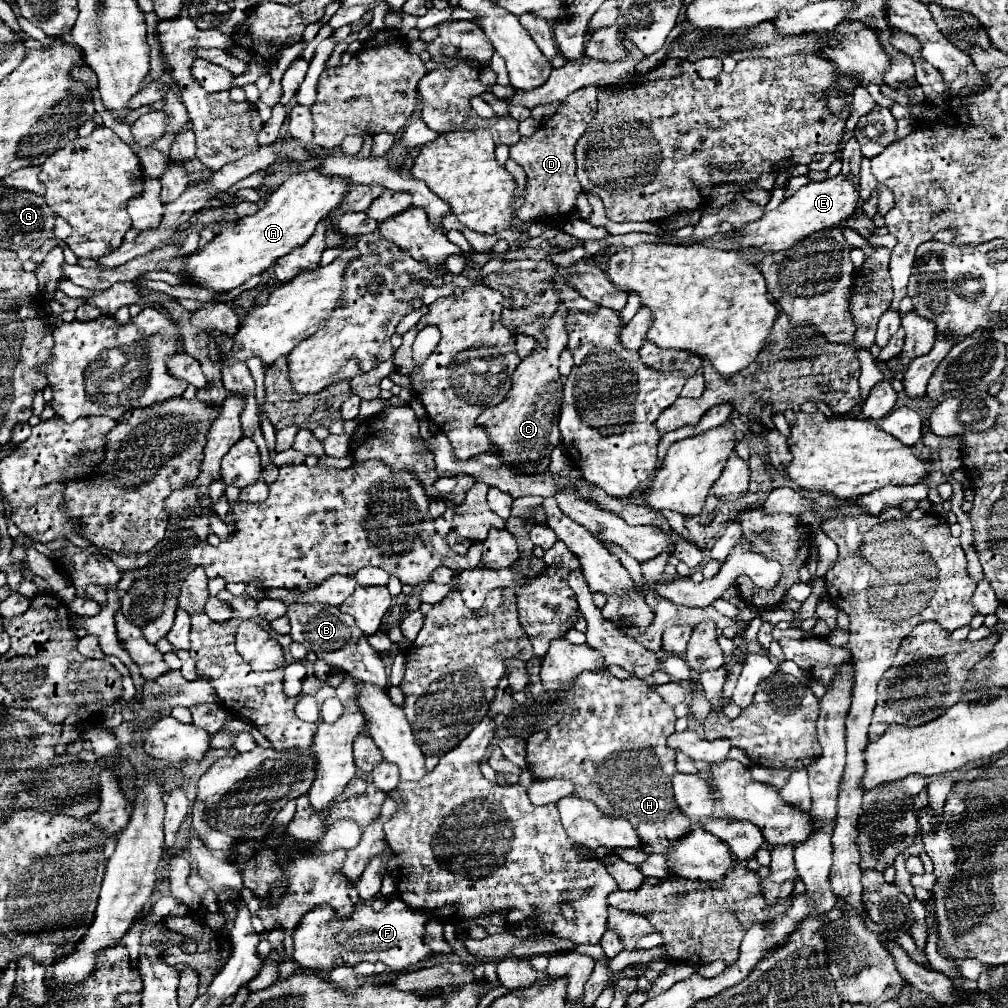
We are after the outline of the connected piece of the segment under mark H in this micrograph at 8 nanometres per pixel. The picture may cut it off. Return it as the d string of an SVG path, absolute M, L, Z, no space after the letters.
M608 670L582 672L574 688L566 694L570 706L578 708L578 714L566 714L562 720L542 732L534 732L526 740L526 762L536 780L562 778L574 784L574 796L594 802L608 818L628 820L640 836L640 848L644 852L666 854L670 840L676 840L690 828L690 820L678 814L674 794L670 792L670 776L676 772L676 750L666 746L666 738L674 732L674 708L668 706L656 692L652 692L644 680L626 678L618 680Z

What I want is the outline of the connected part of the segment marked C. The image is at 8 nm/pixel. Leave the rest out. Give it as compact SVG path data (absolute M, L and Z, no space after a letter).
M560 302L558 310L546 320L542 334L546 336L546 344L538 344L526 356L512 376L512 388L502 404L490 408L490 412L482 412L478 424L486 426L494 444L494 450L502 454L504 464L510 464L514 470L522 474L538 474L546 472L550 464L550 450L560 444L558 432L558 412L562 406L562 380L558 372L560 352L568 344L566 332L566 306Z

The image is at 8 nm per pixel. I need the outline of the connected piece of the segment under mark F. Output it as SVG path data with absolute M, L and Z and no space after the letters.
M392 898L380 912L374 912L368 904L356 904L350 916L340 916L334 908L320 906L306 912L292 932L292 958L302 968L318 974L328 974L336 966L336 960L342 960L346 966L356 966L358 962L384 962L396 974L406 972L412 964L418 964L432 954L422 940L426 922L426 912L418 912L398 898Z

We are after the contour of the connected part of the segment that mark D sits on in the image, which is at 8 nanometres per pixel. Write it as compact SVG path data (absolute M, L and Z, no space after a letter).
M598 86L576 90L564 102L560 102L556 114L546 118L534 136L520 138L518 144L510 146L512 160L516 160L526 170L528 178L528 194L522 208L516 210L516 216L522 222L534 222L540 218L548 218L550 222L564 222L576 208L576 198L582 194L582 186L576 178L574 146L596 114L598 90Z

